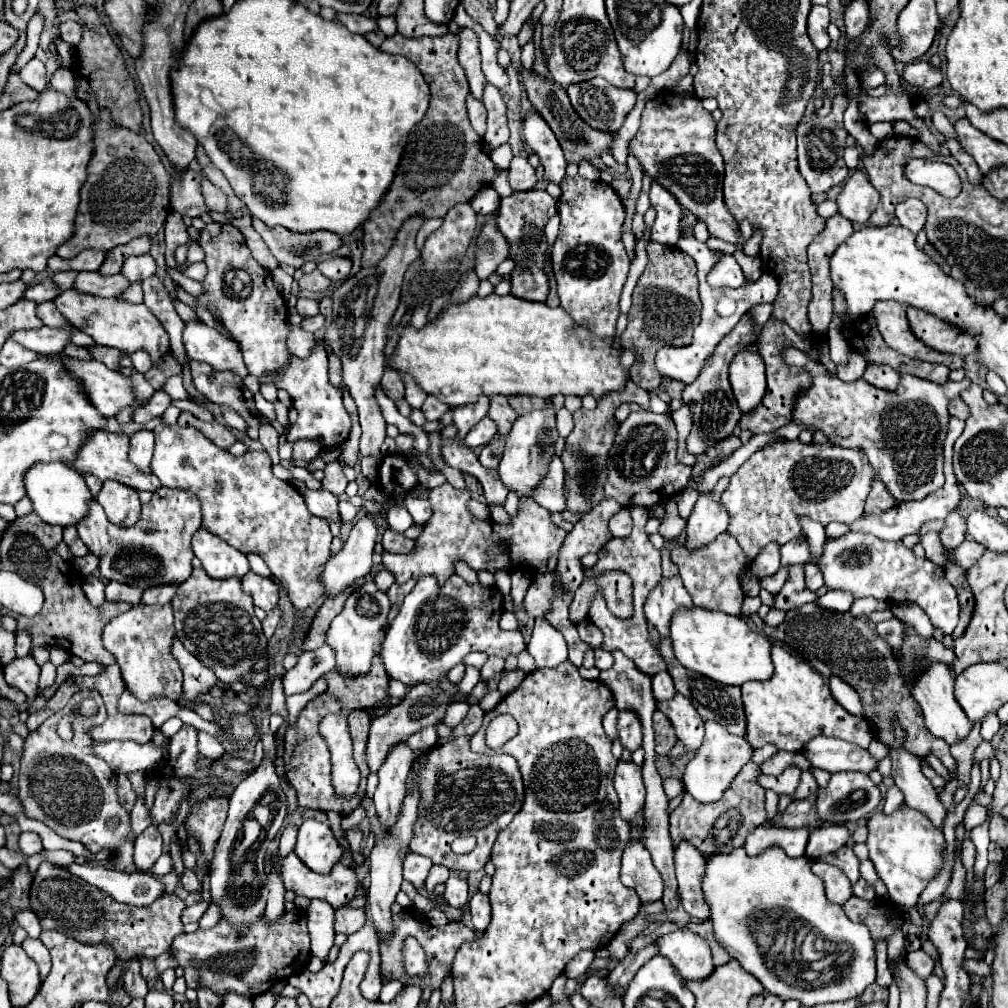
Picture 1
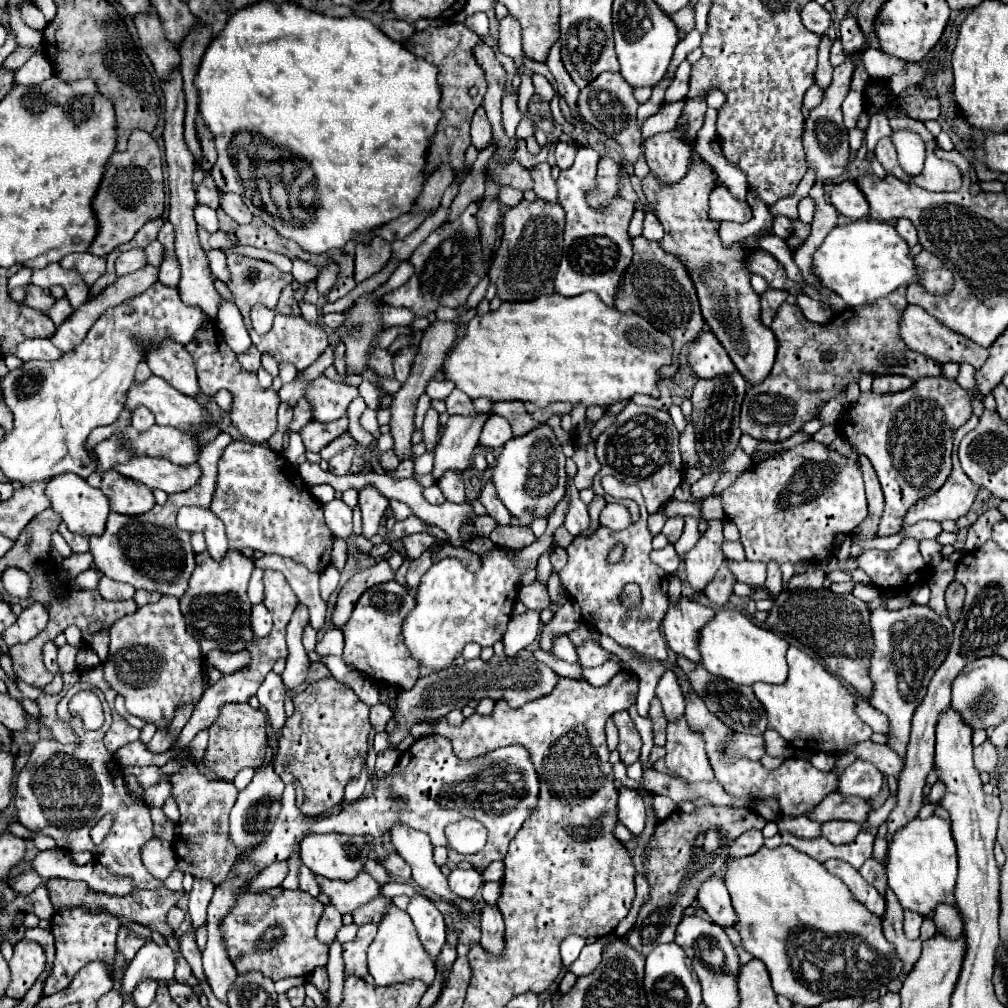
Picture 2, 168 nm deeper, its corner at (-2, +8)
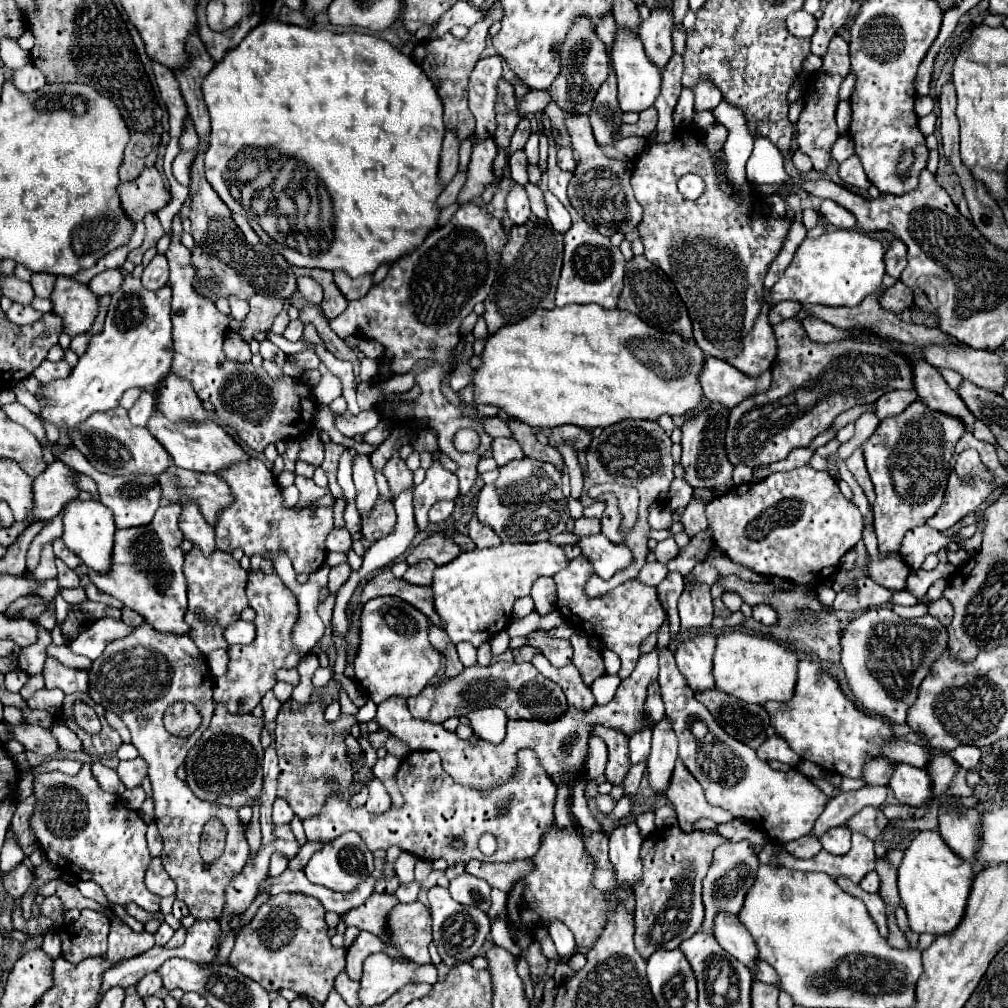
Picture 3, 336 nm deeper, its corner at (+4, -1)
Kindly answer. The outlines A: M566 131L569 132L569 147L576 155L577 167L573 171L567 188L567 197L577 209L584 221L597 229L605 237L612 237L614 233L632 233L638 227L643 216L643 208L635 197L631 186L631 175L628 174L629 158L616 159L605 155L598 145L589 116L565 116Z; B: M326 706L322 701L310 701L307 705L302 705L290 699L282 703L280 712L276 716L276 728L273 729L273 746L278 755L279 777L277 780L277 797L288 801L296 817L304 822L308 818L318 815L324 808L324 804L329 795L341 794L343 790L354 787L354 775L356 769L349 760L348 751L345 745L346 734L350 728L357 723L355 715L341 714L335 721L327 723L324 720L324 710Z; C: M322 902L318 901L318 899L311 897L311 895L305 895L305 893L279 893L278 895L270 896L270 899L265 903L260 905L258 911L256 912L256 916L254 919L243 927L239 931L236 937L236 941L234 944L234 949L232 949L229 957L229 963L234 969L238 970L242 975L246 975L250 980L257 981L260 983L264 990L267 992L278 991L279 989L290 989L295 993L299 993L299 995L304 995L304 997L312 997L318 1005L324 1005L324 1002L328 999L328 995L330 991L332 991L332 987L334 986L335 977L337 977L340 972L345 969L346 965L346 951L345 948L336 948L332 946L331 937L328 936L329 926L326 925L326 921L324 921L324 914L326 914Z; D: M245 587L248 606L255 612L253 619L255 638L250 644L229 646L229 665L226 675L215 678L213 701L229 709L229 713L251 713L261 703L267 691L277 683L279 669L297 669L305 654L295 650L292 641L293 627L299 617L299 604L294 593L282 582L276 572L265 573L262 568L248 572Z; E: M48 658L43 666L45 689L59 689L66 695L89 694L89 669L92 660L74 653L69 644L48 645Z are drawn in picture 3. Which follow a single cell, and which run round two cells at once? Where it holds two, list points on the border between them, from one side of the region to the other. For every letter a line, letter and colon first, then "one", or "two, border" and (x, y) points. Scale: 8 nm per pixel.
A: one
B: one
C: one
D: one
E: two, border (48, 657), (59, 660), (67, 666), (88, 670)

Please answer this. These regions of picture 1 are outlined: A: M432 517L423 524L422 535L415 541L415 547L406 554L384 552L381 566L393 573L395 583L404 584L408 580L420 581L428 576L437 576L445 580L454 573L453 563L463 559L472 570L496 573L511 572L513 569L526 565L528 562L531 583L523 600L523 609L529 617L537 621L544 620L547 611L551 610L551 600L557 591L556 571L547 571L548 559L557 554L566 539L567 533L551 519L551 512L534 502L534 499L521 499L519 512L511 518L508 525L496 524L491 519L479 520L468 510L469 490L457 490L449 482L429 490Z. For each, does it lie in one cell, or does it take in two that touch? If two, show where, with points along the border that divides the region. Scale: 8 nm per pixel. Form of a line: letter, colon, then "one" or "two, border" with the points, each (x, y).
A: one

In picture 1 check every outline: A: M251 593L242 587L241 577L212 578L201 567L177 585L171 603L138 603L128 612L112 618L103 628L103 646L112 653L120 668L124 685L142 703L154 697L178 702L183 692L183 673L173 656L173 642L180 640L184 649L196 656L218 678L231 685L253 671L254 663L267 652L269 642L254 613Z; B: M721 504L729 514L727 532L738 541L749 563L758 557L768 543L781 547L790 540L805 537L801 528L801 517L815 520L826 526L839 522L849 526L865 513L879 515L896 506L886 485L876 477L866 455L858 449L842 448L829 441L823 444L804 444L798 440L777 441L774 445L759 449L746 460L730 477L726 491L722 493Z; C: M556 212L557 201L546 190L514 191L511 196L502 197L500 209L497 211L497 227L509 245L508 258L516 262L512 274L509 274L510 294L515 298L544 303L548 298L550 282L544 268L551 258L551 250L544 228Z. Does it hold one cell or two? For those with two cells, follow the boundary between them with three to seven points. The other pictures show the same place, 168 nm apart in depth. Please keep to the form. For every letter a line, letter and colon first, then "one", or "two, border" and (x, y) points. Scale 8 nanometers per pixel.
A: two, border (171, 602), (174, 617), (173, 625), (177, 638)
B: two, border (876, 479), (870, 483), (870, 488), (864, 501), (865, 512)
C: one

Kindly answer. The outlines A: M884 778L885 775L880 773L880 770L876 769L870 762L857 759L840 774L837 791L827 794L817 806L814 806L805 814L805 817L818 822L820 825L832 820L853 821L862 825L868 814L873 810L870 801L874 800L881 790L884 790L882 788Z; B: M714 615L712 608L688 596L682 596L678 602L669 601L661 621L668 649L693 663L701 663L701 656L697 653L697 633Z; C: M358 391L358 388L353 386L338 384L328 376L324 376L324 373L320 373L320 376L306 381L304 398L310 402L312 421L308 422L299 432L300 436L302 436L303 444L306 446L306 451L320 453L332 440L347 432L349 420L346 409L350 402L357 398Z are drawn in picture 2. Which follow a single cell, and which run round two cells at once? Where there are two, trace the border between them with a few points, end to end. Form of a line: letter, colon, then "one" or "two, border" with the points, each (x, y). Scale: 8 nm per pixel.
A: two, border (837, 791), (846, 797), (858, 797), (869, 802)
B: one
C: two, border (346, 415), (344, 414), (331, 422), (312, 421)

